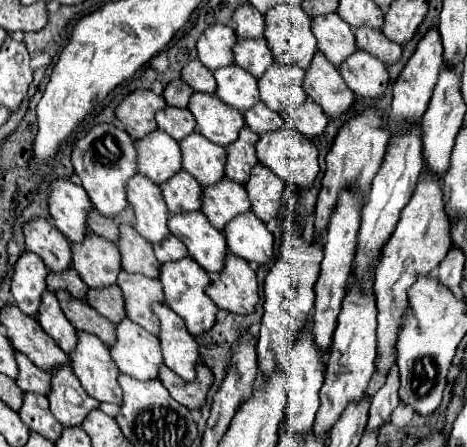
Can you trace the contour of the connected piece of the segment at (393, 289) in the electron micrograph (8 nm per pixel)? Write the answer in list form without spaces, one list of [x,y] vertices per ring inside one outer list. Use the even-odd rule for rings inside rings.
[[[423,170],[417,182],[417,188],[409,200],[409,204],[401,212],[401,220],[393,236],[387,240],[383,248],[381,262],[375,270],[375,298],[377,298],[377,372],[387,374],[395,364],[395,342],[397,332],[403,322],[405,306],[407,306],[407,288],[413,284],[417,274],[429,274],[439,266],[445,254],[451,248],[451,224],[445,216],[443,206],[443,190],[439,178],[431,170]]]

